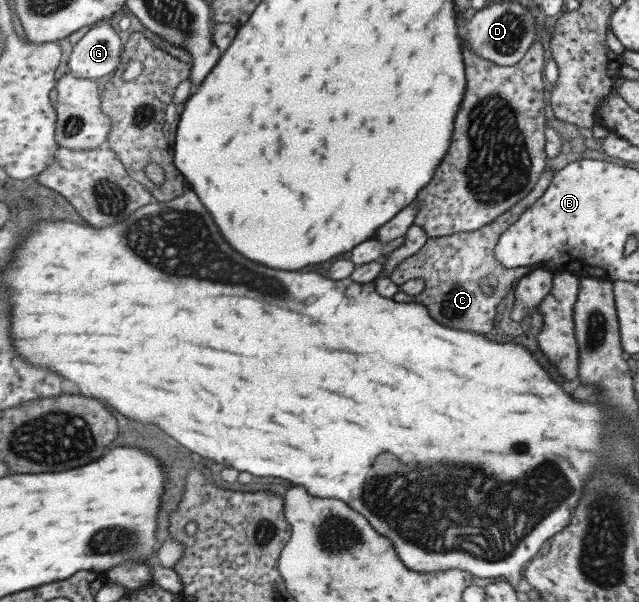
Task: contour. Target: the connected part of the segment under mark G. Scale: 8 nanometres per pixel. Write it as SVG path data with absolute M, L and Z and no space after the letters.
M99 21L75 45L68 66L76 77L98 80L122 65L122 35L114 22Z

